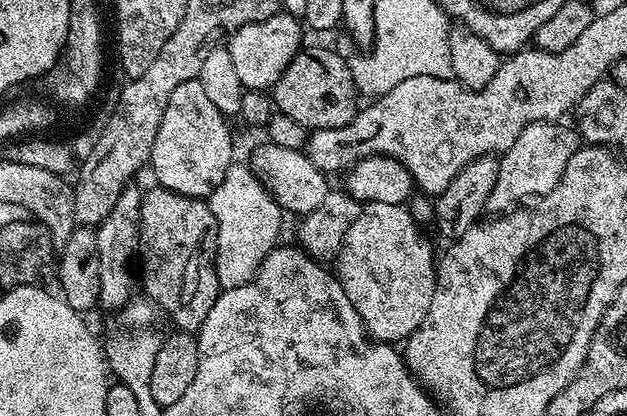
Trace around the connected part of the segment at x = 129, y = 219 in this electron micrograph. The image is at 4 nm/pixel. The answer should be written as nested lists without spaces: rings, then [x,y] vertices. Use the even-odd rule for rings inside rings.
[[[128,185],[120,193],[120,197],[116,201],[116,205],[112,209],[112,213],[108,213],[108,217],[104,217],[104,221],[98,224],[94,231],[96,237],[96,253],[100,257],[100,297],[99,306],[107,311],[115,311],[128,303],[136,291],[136,271],[130,266],[135,266],[136,252],[138,250],[138,222],[140,221],[140,209],[142,207],[143,192],[137,191],[134,185]]]

